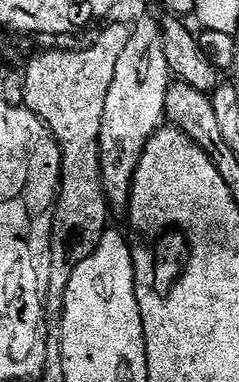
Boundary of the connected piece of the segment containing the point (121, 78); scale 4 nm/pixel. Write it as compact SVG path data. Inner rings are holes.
M143 17L130 26L129 43L117 59L117 71L113 71L113 84L105 95L105 115L101 115L101 175L108 206L126 214L131 203L131 188L141 155L149 139L164 124L167 115L167 93L173 78L165 59L163 26L160 18Z

